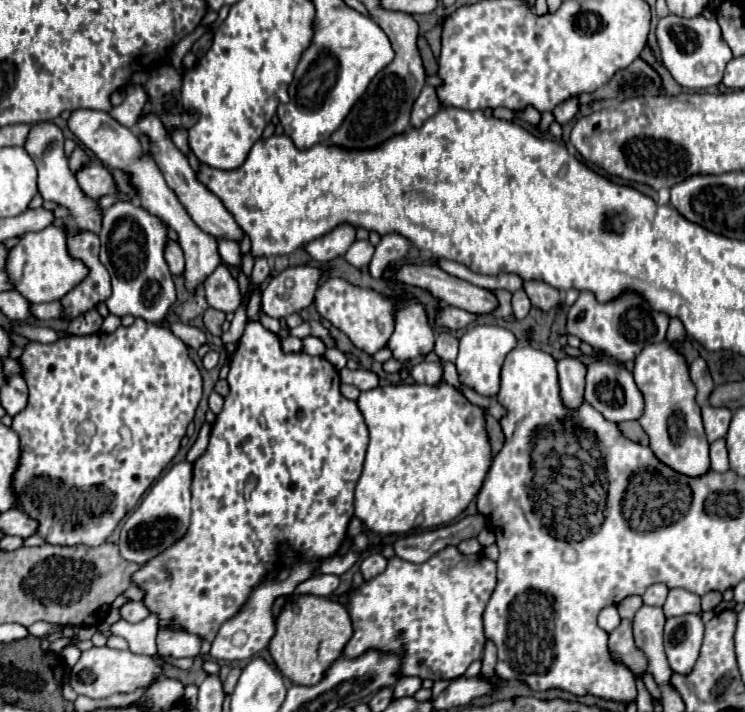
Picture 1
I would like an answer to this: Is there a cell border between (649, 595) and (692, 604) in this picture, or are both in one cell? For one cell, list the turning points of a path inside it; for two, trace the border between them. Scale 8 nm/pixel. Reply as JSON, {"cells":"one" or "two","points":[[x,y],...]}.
{"cells":"two","points":[[663,607],[666,598],[668,597],[669,589]]}

